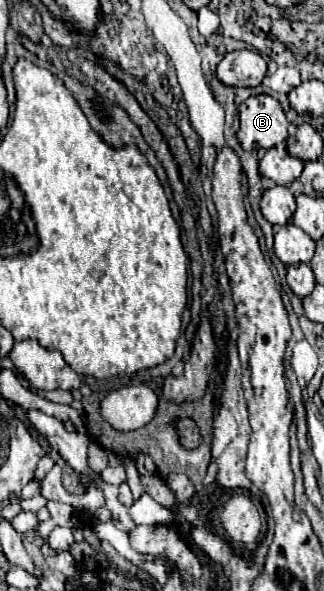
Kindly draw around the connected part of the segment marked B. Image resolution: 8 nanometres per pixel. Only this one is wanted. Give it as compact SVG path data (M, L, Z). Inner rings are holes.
M271 95L249 97L239 107L239 121L237 139L245 151L271 149L287 139L289 121L281 103Z

